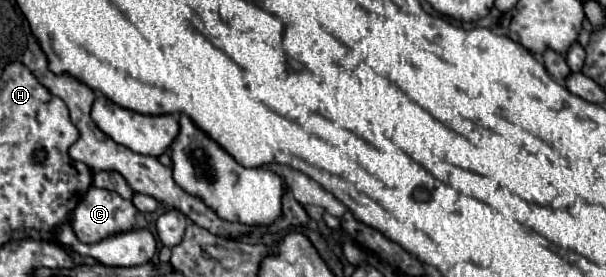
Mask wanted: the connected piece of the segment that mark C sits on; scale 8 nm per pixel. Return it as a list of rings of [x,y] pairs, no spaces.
[[[91,187],[87,191],[87,195],[83,197],[83,201],[79,203],[79,207],[75,209],[75,213],[71,215],[71,227],[73,227],[73,231],[81,243],[93,245],[93,243],[99,243],[111,235],[131,231],[135,227],[137,213],[139,213],[137,207],[129,199],[123,199],[119,193],[109,191],[109,189]]]

